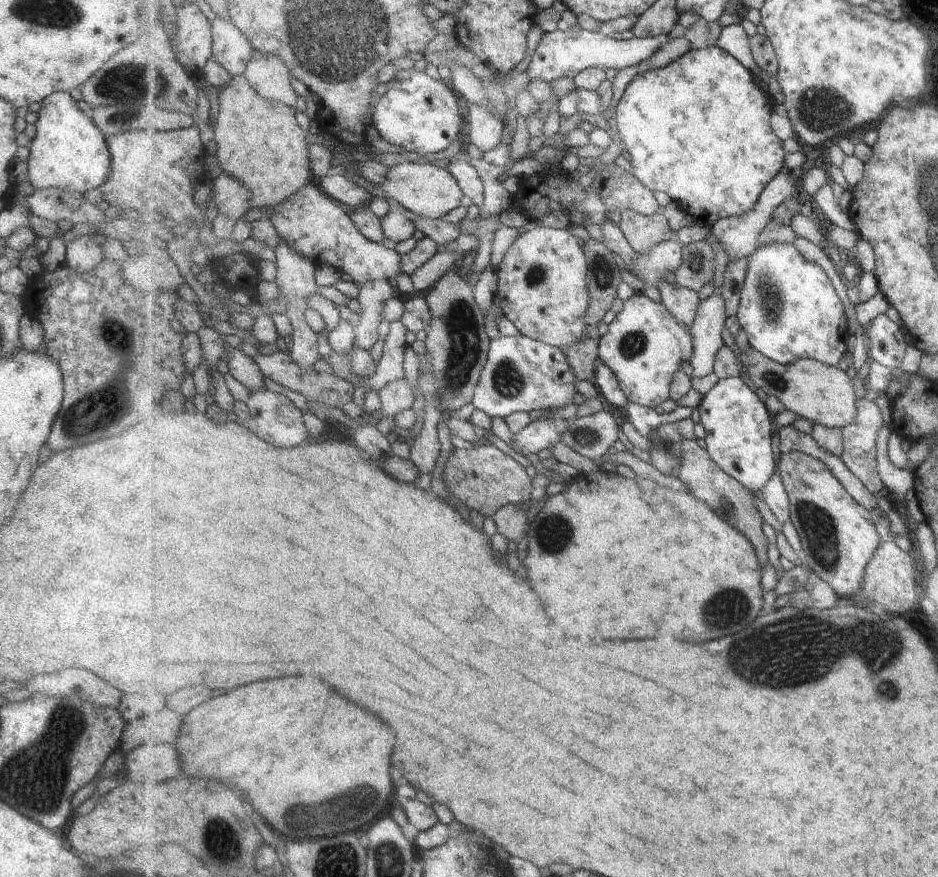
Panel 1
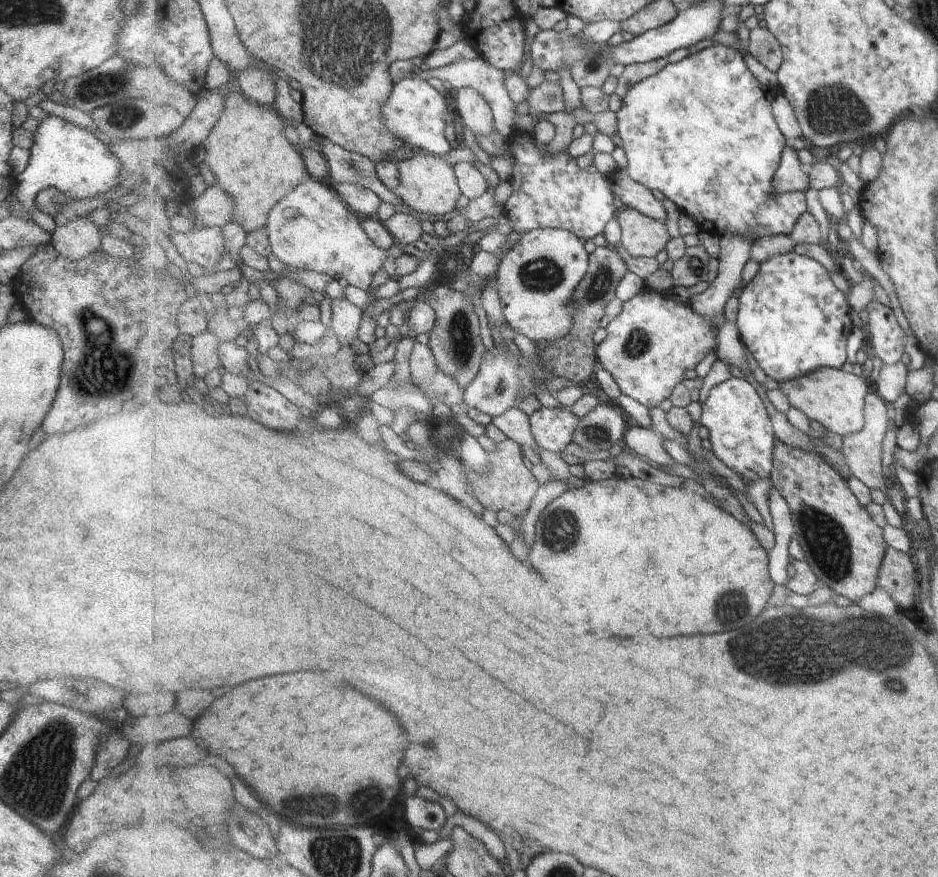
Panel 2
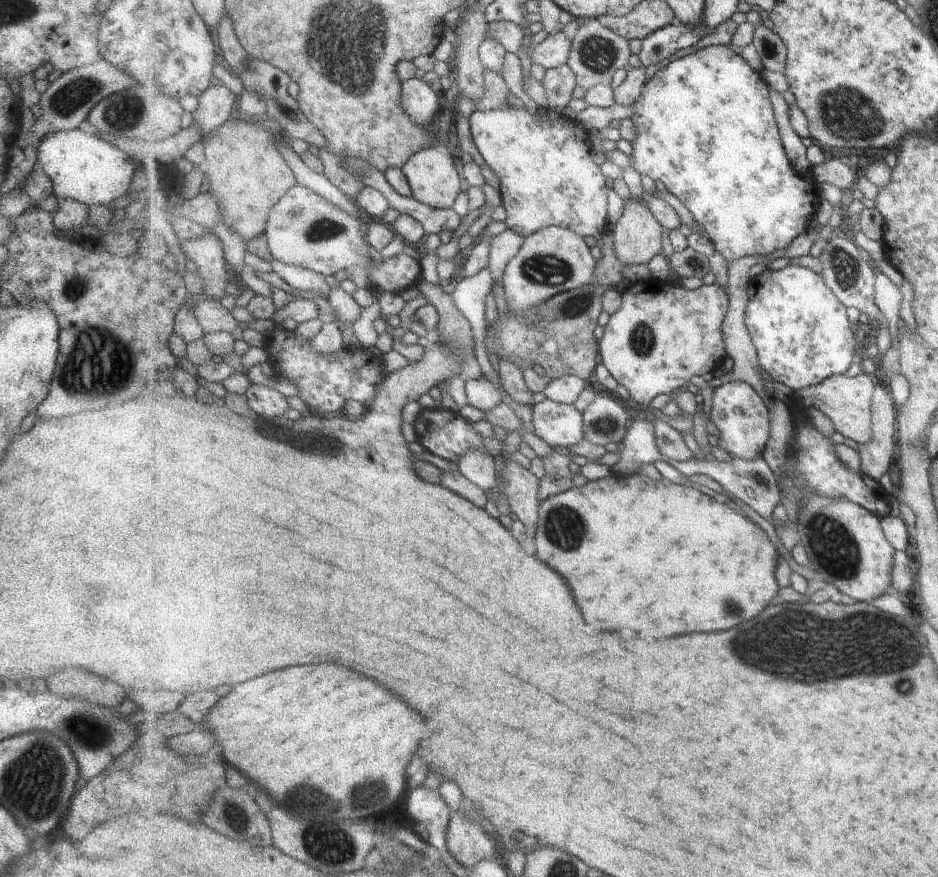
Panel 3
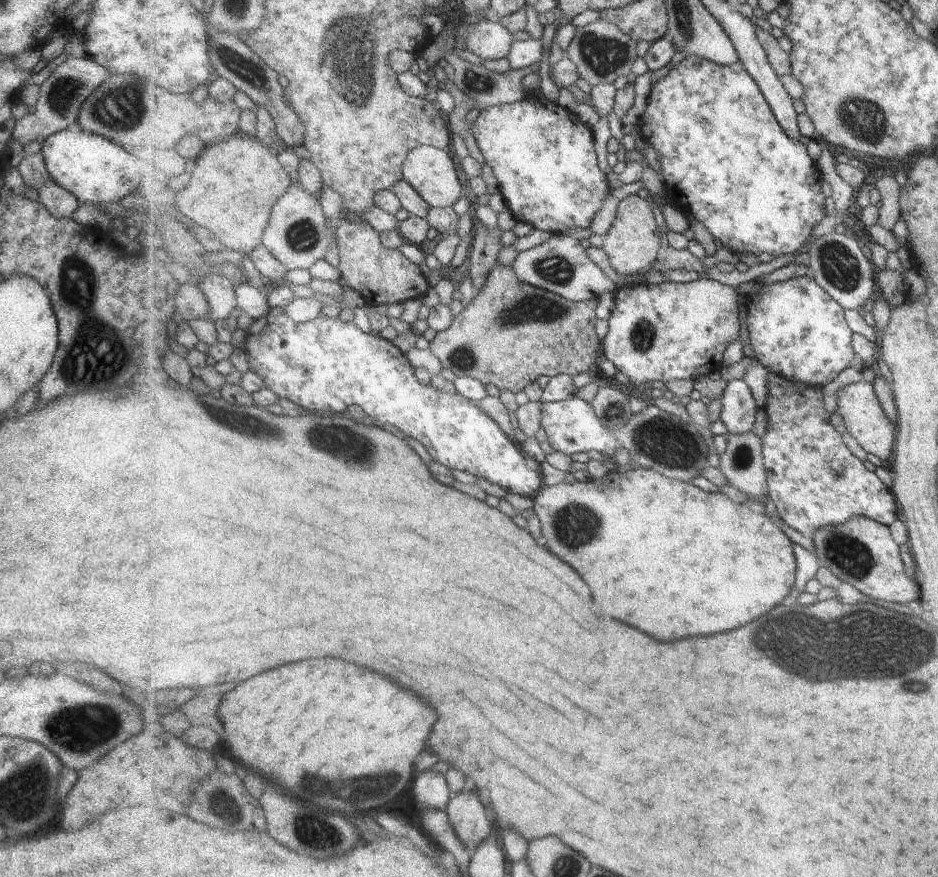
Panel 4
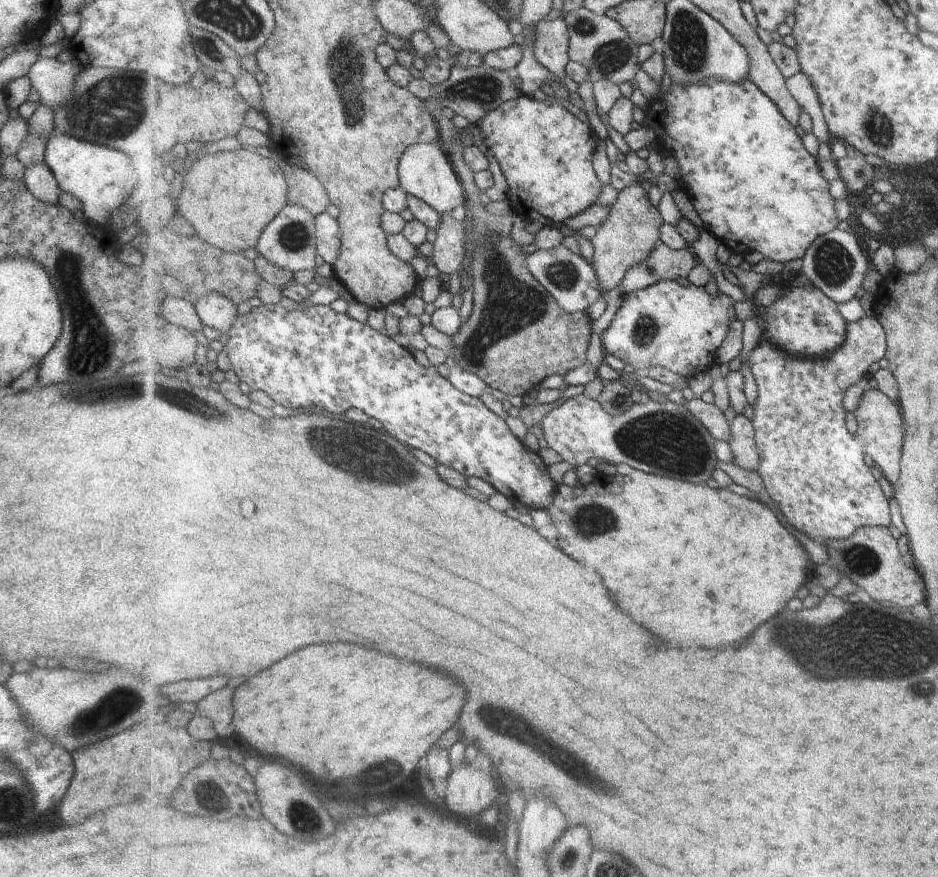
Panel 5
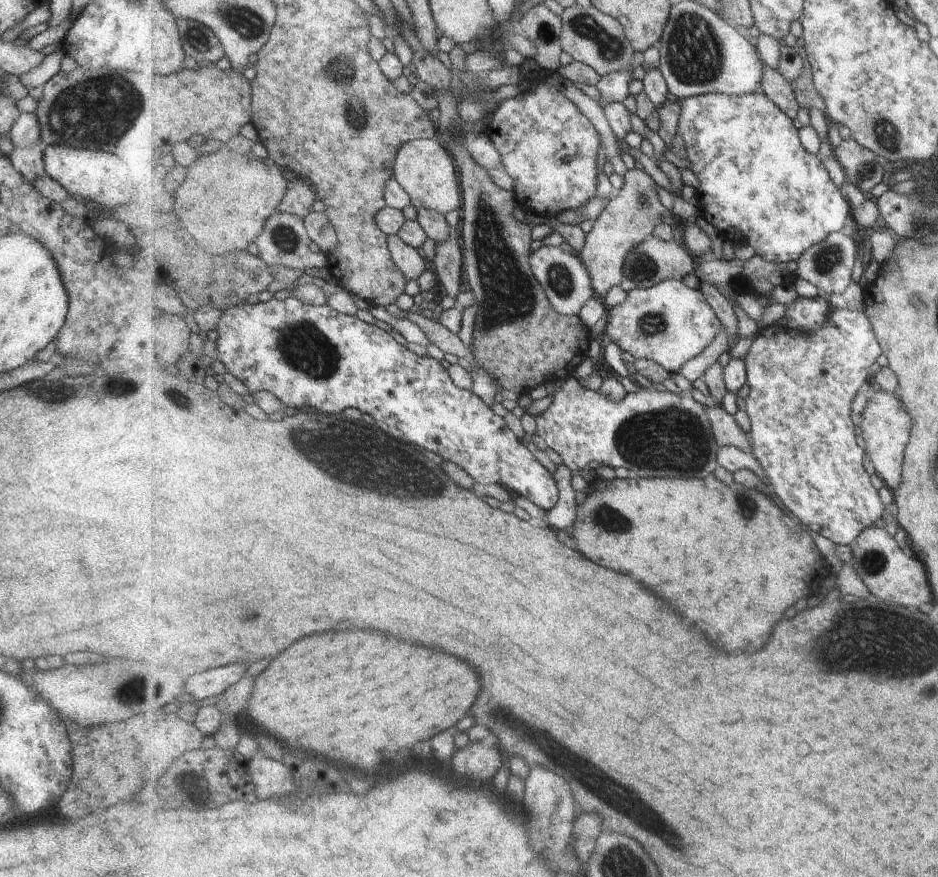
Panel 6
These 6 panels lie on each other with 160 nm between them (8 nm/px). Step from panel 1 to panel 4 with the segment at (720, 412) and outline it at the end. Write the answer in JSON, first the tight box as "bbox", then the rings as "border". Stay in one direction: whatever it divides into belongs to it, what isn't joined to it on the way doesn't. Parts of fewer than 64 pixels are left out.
{"bbox":[720,379,757,435],"border":[[[742,379],[729,381],[722,401],[720,420],[725,424],[727,432],[736,435],[753,433],[757,420],[757,402],[747,382]]]}

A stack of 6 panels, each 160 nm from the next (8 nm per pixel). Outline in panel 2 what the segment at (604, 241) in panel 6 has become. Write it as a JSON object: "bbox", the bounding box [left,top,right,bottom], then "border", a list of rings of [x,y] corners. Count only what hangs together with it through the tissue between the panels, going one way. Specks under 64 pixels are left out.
{"bbox":[616,207,671,258],"border":[[[626,207],[616,218],[622,230],[619,244],[633,258],[655,257],[671,240],[663,222],[645,216],[635,208]]]}

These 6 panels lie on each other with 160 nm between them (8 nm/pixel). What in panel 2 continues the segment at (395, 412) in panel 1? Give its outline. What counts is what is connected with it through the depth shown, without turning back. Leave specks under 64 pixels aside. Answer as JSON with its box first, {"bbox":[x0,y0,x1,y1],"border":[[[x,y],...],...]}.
{"bbox":[370,337,432,414],"border":[[[403,337],[397,345],[395,374],[387,386],[378,389],[370,399],[377,404],[399,412],[401,408],[414,408],[425,414],[432,414],[431,400],[411,380],[410,357],[416,342],[414,338]]]}

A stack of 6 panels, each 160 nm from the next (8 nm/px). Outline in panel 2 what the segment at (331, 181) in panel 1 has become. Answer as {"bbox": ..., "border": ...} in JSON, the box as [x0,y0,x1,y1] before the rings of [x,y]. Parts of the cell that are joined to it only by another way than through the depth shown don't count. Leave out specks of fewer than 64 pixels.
{"bbox":[331,183,383,216],"border":[[[331,183],[336,191],[353,212],[367,216],[378,215],[383,200],[365,186],[350,183]]]}

